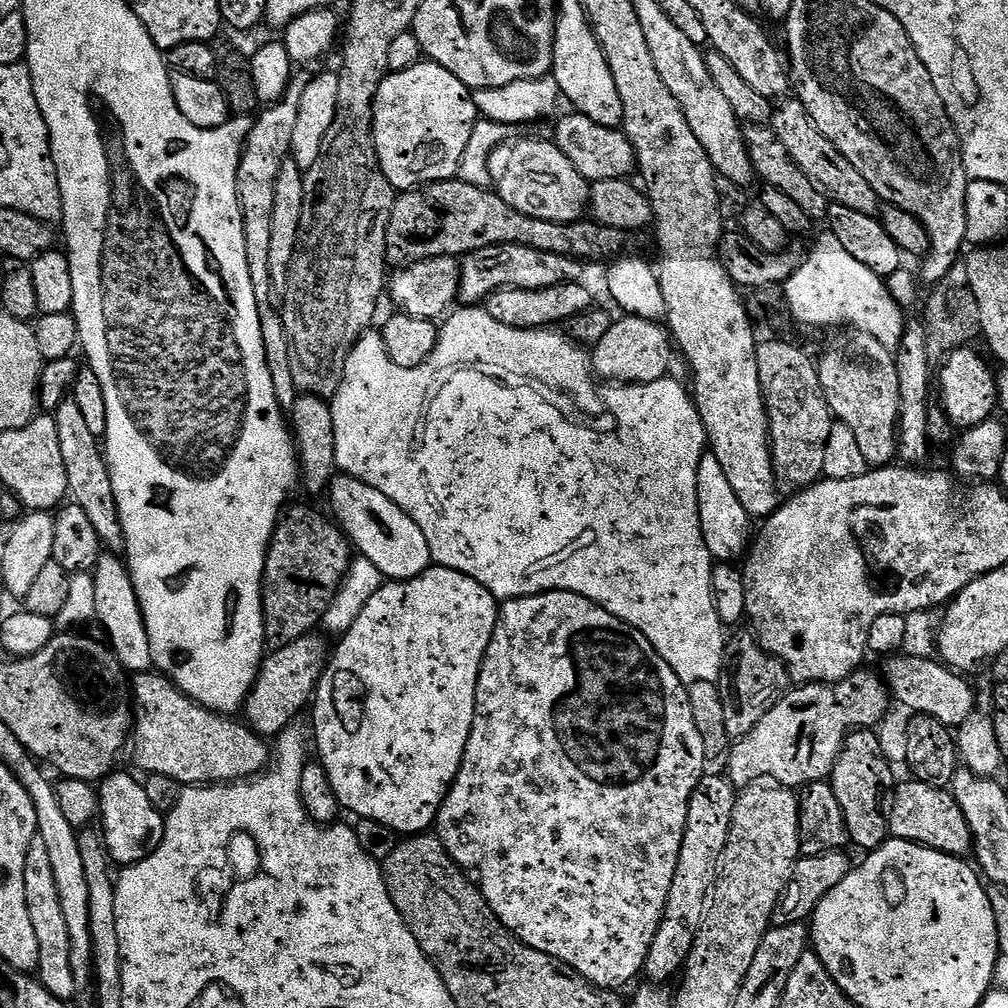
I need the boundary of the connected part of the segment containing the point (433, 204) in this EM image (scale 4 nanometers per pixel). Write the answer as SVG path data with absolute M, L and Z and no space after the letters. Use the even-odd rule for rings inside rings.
M453 178L422 184L397 195L386 234L386 250L388 260L396 266L417 264L419 260L439 256L463 258L474 250L495 244L517 244L530 250L542 250L542 254L562 254L581 262L611 262L629 251L627 235L629 233L623 228L598 224L592 218L581 218L568 224L532 218L522 214L522 210L514 210L510 202L502 202L492 188L470 186Z

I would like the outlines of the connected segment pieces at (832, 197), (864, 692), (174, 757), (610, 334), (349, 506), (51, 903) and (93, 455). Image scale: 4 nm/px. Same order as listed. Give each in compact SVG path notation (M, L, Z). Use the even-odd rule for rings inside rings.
M788 98L779 107L772 113L770 127L782 142L782 146L786 146L786 154L794 158L806 178L817 184L829 201L846 206L849 210L858 210L858 214L876 216L881 203L879 194L873 190L870 182L866 182L866 178L862 178L862 174L858 174L858 170L854 170L854 165L841 154L838 146L834 146L834 142L830 142L830 138L826 138L826 134L822 134L818 126L814 126L800 101Z
M857 670L837 684L802 684L784 693L782 699L746 734L735 741L726 753L726 775L737 789L743 790L757 782L775 782L785 788L799 790L815 780L828 780L833 775L838 761L845 751L850 733L857 730L872 730L884 720L890 705L887 683L879 675Z
M149 670L135 673L130 680L130 691L134 701L134 739L130 744L130 756L132 752L133 758L136 759L137 766L144 771L144 774L174 778L174 782L178 782L181 786L231 786L238 780L250 780L259 777L261 773L269 767L274 752L273 749L272 752L268 749L269 741L265 739L265 737L252 731L247 723L240 721L239 724L236 718L233 718L231 715L211 712L208 708L203 708L201 704L194 702L178 685L173 684L167 676L161 674L159 671Z
M624 314L613 319L602 342L591 345L590 363L601 381L645 384L658 382L671 373L668 371L672 368L672 352L674 356L674 341L663 323Z
M337 475L330 484L332 508L336 511L343 533L348 537L353 549L360 552L365 561L376 567L377 573L385 581L409 580L418 578L434 561L430 554L430 542L426 542L426 534L418 527L418 522L410 518L382 490L374 490L366 482L356 480L352 476Z
M38 834L26 854L26 906L30 910L30 922L34 922L34 934L38 937L38 966L36 972L42 986L54 994L54 998L71 1001L77 995L73 968L70 967L70 934L66 931L66 917L62 915L62 902L58 900L58 886L54 886L54 869L46 851L46 842Z
M74 399L63 400L54 415L58 426L58 443L62 449L62 462L66 462L66 482L71 503L82 506L105 549L123 549L124 531L118 514L118 502L114 498L114 482L110 482L108 458L104 454L101 437L96 436L88 428L82 409Z

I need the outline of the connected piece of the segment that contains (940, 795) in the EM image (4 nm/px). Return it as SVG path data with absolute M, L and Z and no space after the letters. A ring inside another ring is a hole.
M914 778L910 796L902 796L898 806L890 806L887 813L889 833L897 840L921 844L961 858L967 857L973 851L970 822L966 822L966 814L962 814L955 796L949 789L935 788Z

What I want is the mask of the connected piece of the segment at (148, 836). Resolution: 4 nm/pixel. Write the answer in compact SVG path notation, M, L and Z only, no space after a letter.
M118 770L104 778L98 790L100 797L100 822L104 842L113 863L120 866L135 866L146 859L167 835L165 815L150 803L143 783Z

